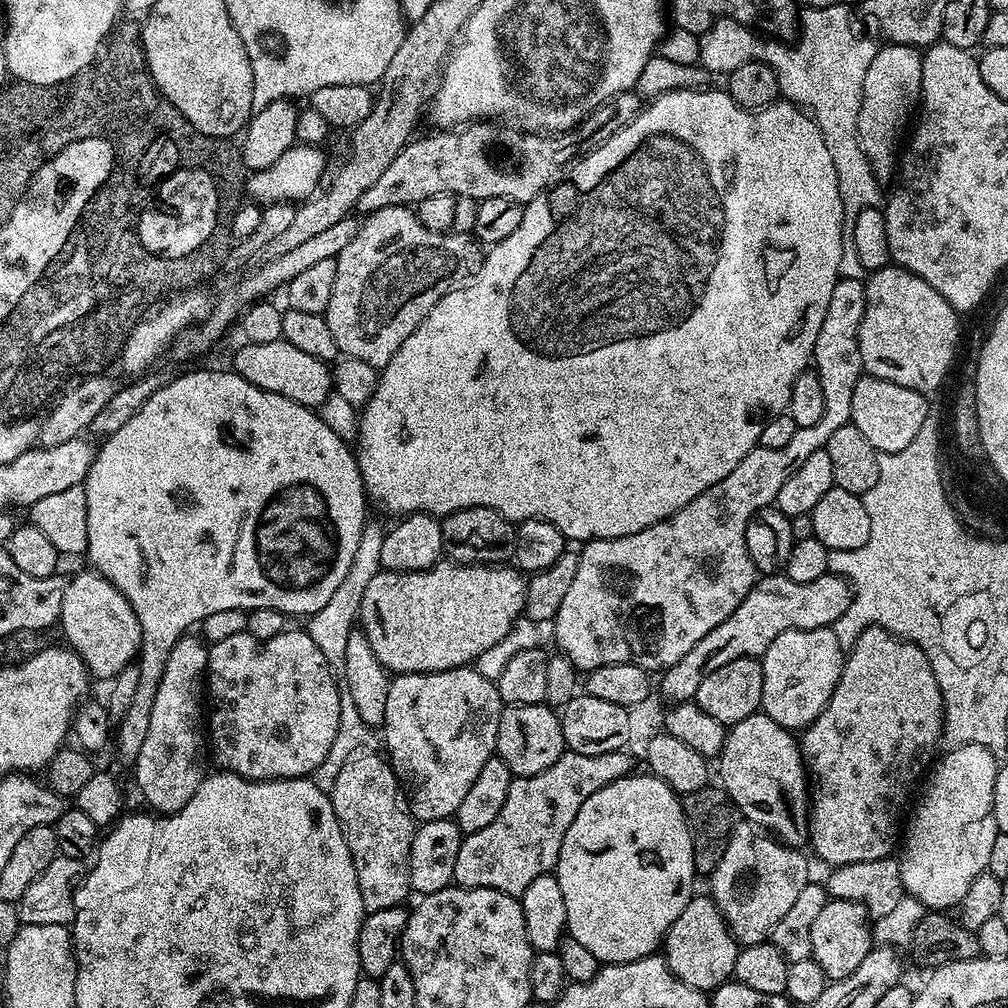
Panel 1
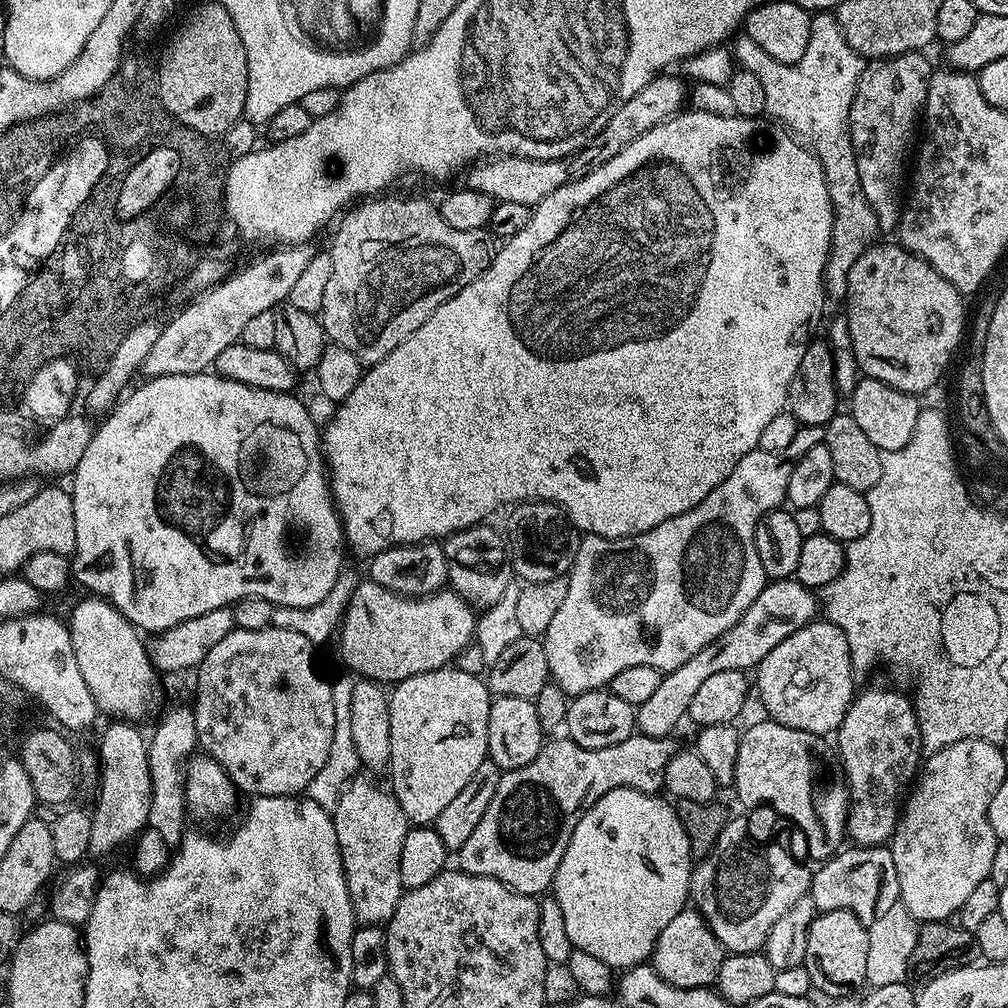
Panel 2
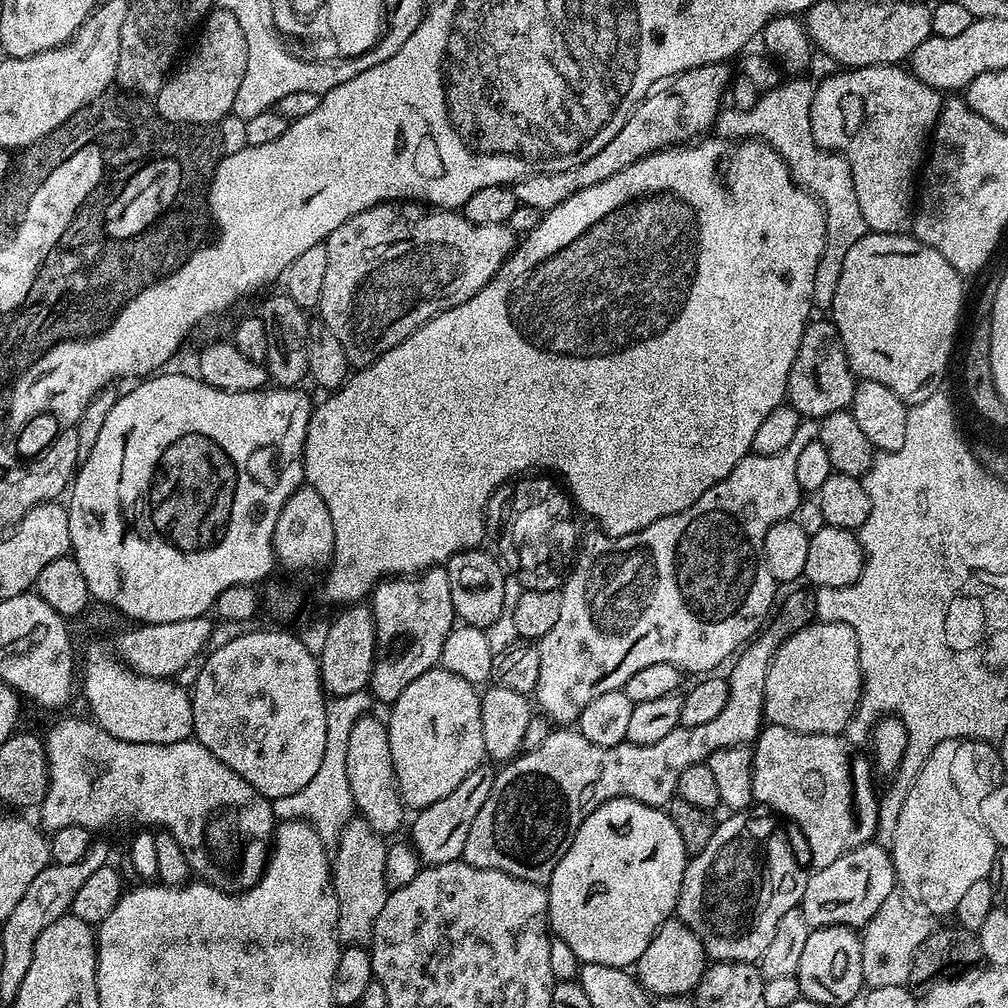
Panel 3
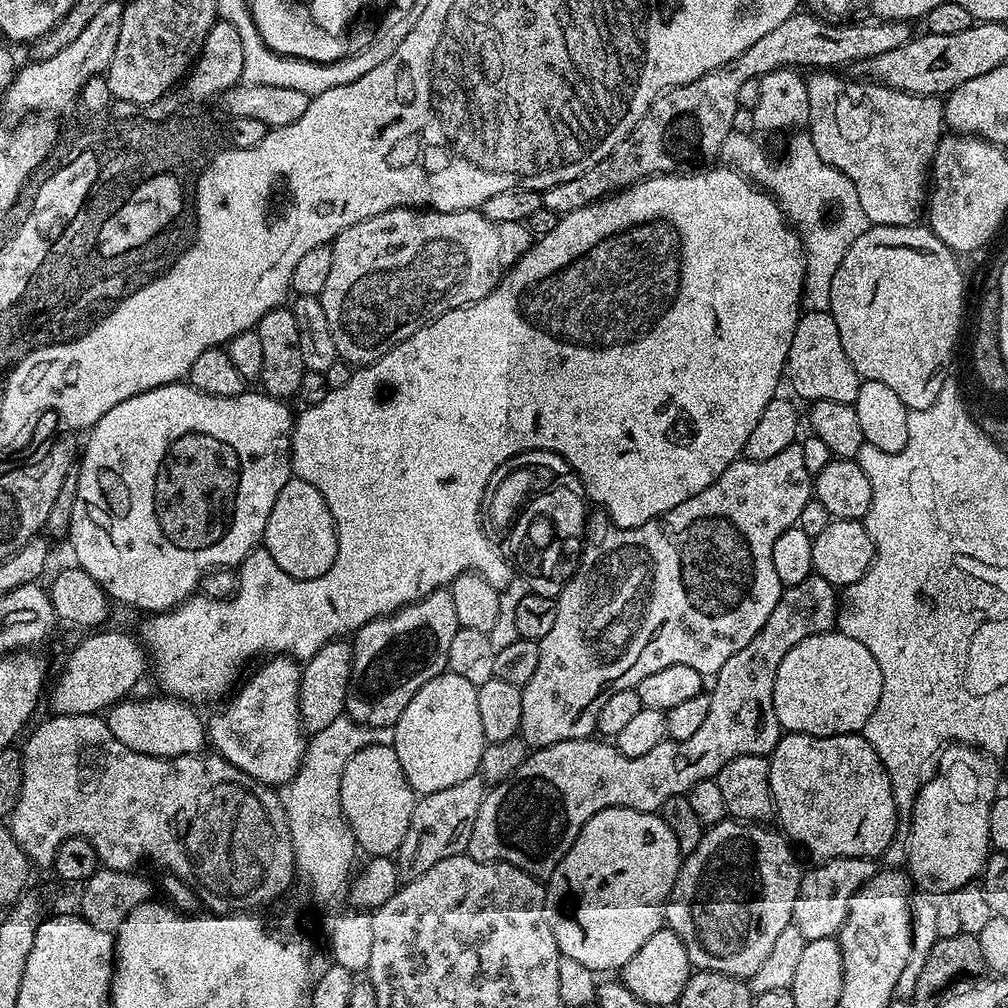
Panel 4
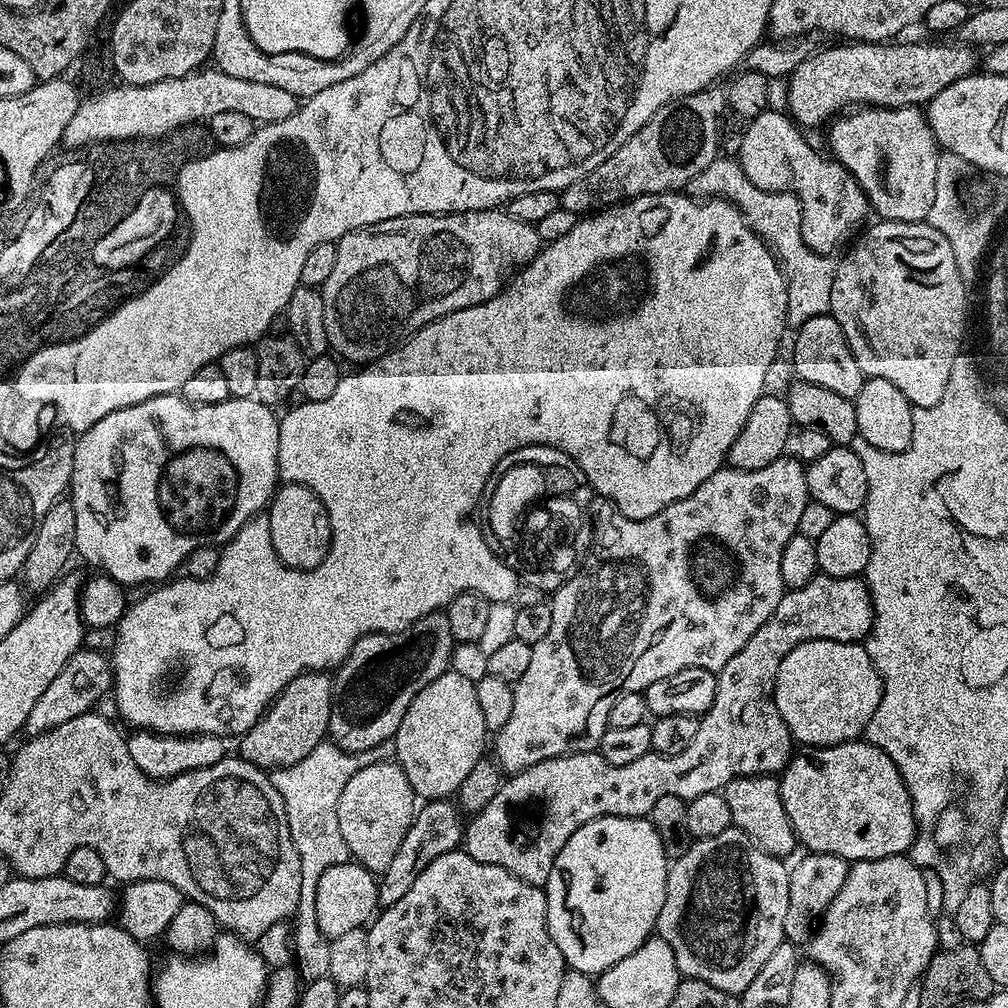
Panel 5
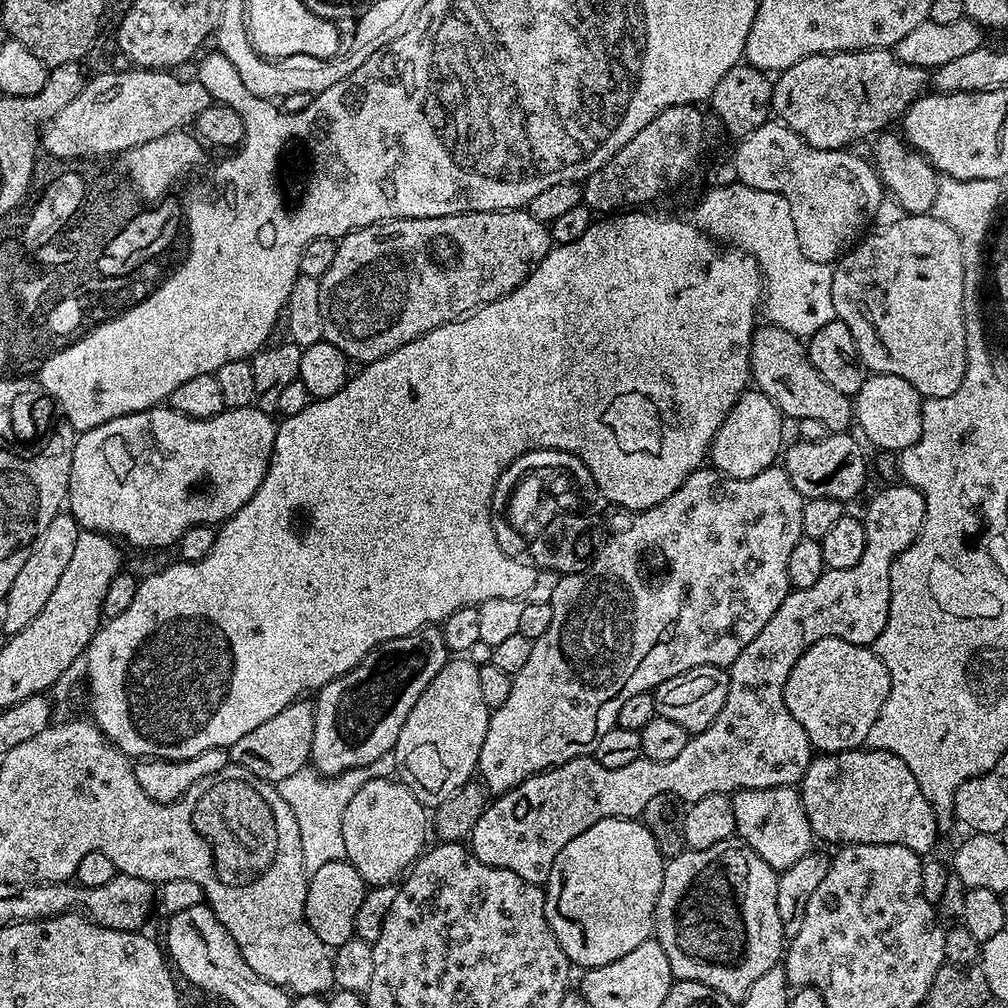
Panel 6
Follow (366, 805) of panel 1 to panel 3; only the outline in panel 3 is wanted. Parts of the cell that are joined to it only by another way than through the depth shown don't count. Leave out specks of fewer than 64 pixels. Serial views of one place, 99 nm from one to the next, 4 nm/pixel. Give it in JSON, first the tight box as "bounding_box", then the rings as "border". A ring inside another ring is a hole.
{"bounding_box":[330,818,389,946],"border":[[[353,818],[334,841],[334,855],[330,860],[332,885],[338,898],[338,926],[336,935],[348,946],[360,946],[371,937],[374,922],[386,906],[389,886],[386,882],[386,854],[389,841],[368,825],[365,820]]]}

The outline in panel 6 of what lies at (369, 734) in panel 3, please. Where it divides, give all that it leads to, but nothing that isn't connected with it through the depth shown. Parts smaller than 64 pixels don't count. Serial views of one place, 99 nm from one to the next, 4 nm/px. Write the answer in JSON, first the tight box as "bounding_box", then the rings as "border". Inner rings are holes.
{"bounding_box":[342,778,430,886],"border":[[[396,778],[366,782],[366,786],[350,798],[346,814],[342,814],[346,859],[368,886],[399,881],[425,851],[427,836],[430,836],[429,809]]]}

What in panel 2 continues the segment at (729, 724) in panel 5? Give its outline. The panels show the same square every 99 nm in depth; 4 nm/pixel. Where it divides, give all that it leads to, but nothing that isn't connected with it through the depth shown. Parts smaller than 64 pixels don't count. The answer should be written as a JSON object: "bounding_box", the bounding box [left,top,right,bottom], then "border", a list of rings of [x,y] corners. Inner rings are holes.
{"bounding_box":[434,734,678,897],"border":[[[633,734],[626,738],[626,742],[618,742],[618,746],[590,750],[567,738],[549,739],[534,762],[526,762],[526,766],[518,766],[503,775],[496,763],[490,759],[484,760],[474,773],[474,778],[470,778],[462,791],[446,805],[446,810],[438,814],[434,825],[436,833],[449,850],[460,848],[459,871],[471,876],[494,878],[518,894],[543,897],[551,889],[558,862],[562,862],[570,834],[574,834],[574,826],[578,826],[582,814],[586,814],[586,810],[590,810],[598,798],[610,794],[610,790],[629,788],[659,793],[664,786],[666,762],[670,762],[672,755],[678,751],[678,744],[674,741],[672,738]]]}

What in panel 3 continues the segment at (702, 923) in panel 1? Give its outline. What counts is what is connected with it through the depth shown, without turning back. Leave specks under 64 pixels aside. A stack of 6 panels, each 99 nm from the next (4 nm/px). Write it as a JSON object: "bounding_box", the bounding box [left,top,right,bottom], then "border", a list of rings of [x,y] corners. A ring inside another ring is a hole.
{"bounding_box":[634,918,706,997],"border":[[[669,918],[654,934],[650,946],[642,950],[642,958],[634,965],[634,975],[653,997],[688,996],[695,993],[698,982],[706,967],[706,957],[702,942],[678,918]]]}

